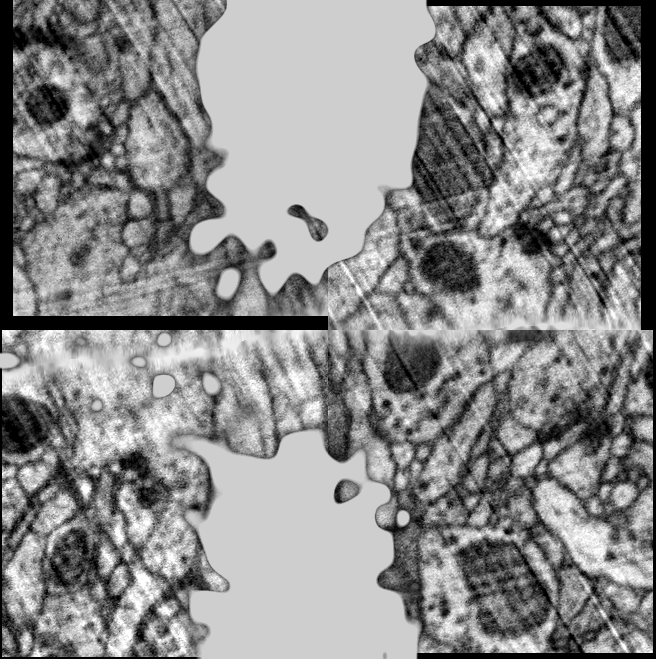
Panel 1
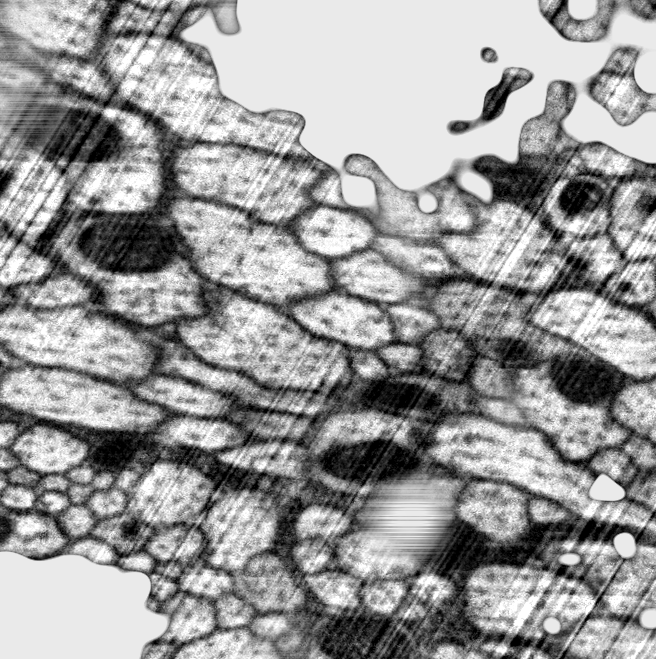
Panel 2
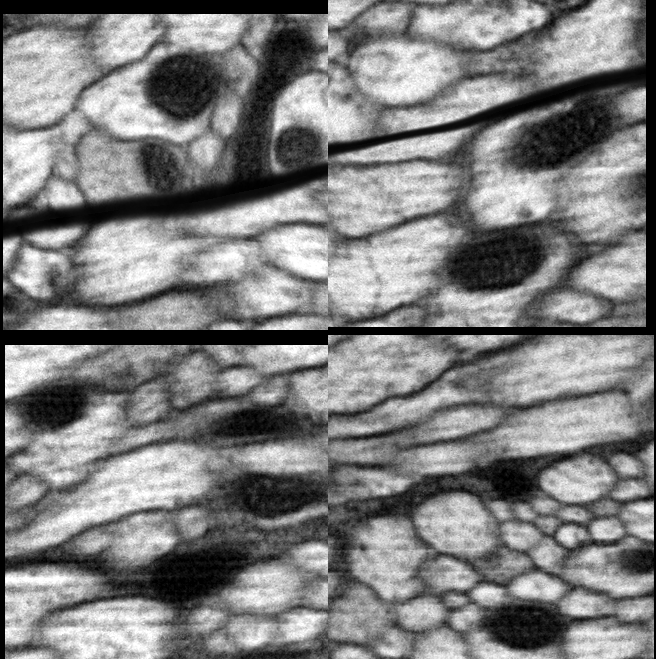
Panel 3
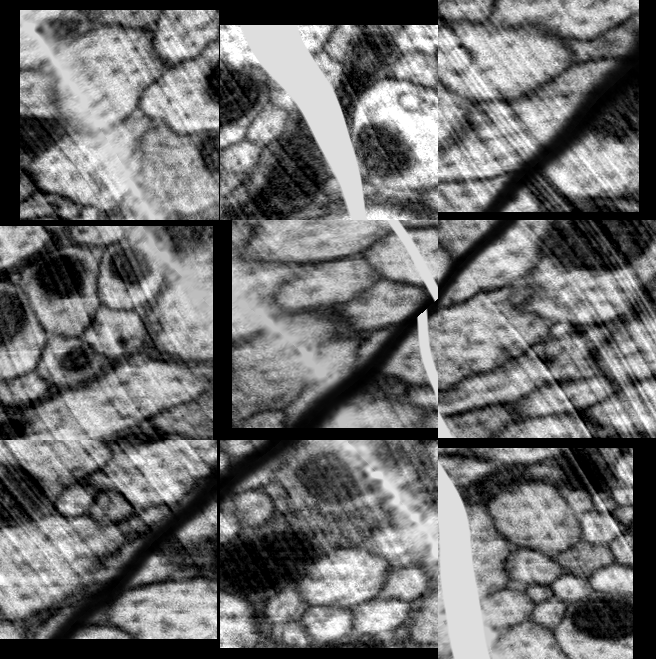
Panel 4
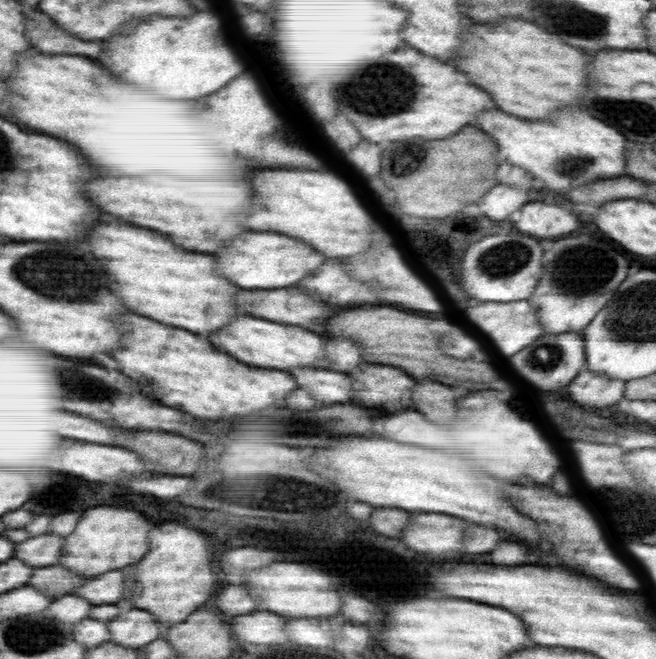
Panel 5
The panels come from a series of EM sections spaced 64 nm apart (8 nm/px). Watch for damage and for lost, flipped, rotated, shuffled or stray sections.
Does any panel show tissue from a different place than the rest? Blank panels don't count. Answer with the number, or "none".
1

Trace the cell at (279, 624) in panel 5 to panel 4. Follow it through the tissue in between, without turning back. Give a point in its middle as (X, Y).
(378, 616)

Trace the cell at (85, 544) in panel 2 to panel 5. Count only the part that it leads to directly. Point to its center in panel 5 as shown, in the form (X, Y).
(24, 601)

